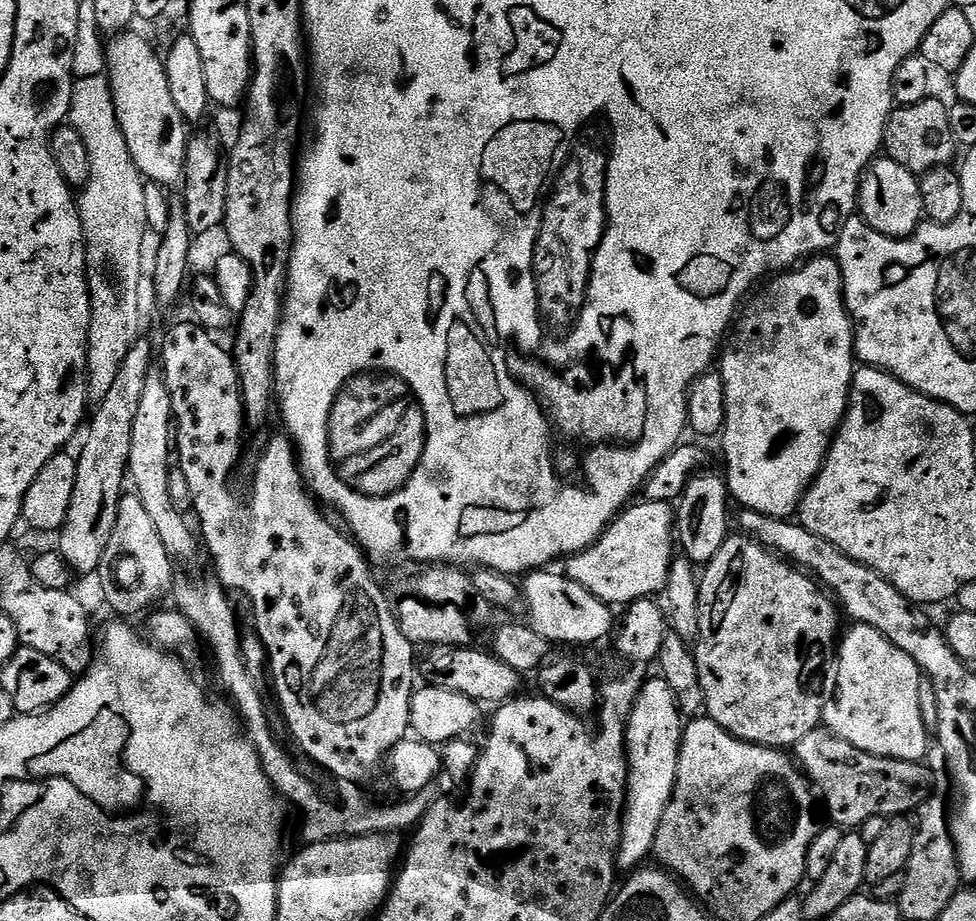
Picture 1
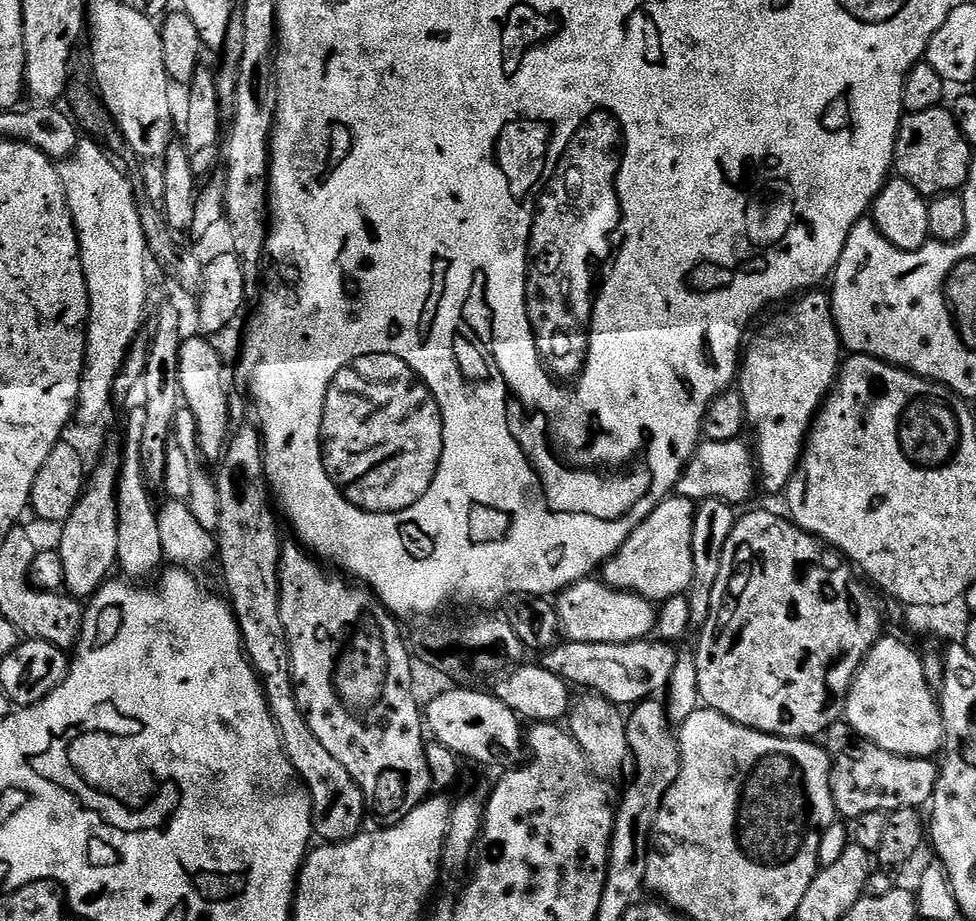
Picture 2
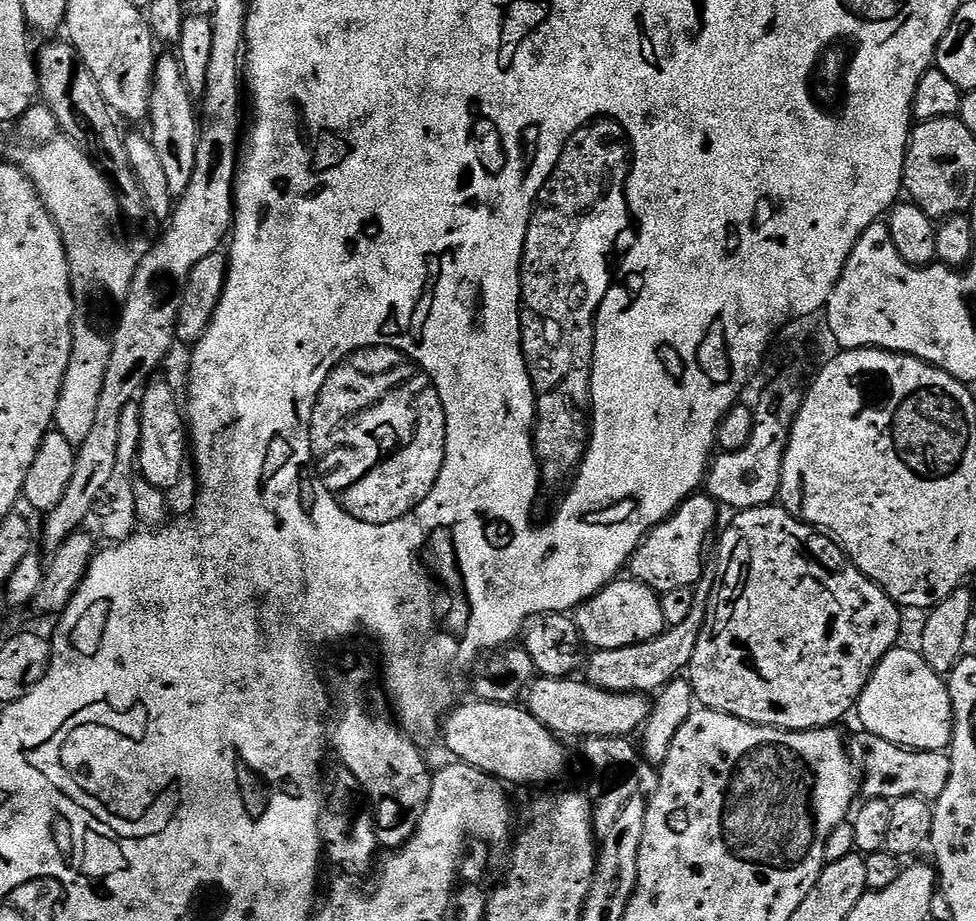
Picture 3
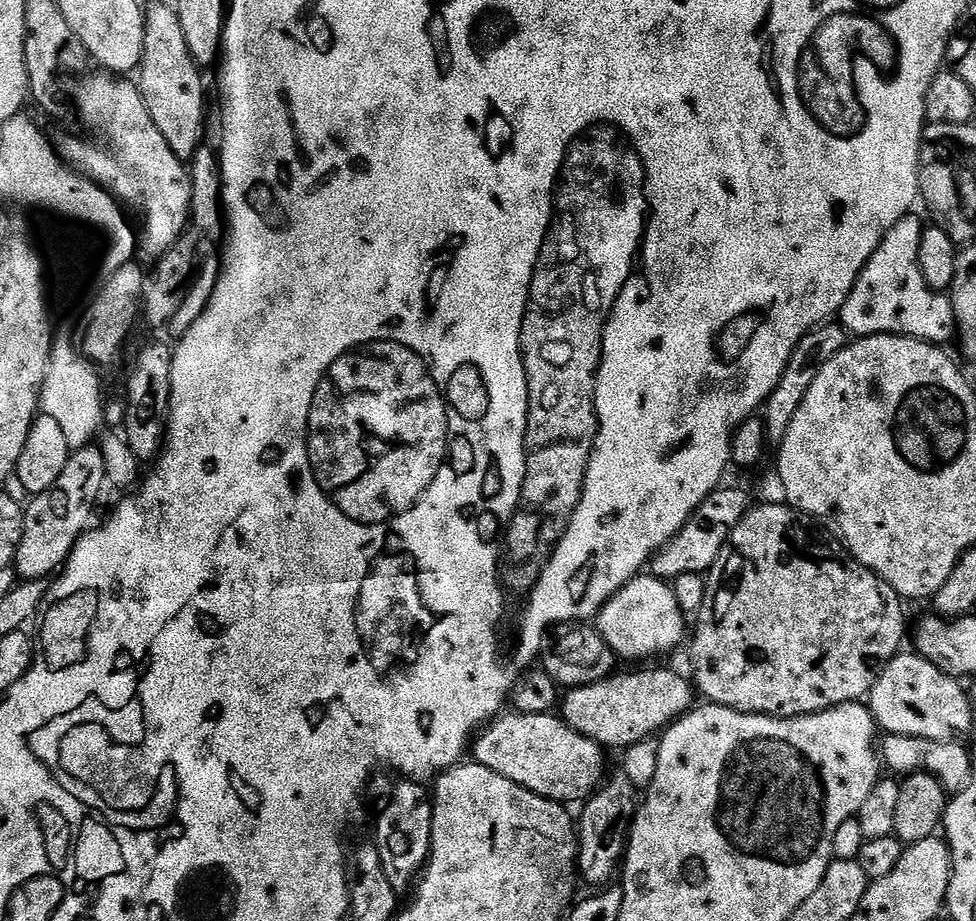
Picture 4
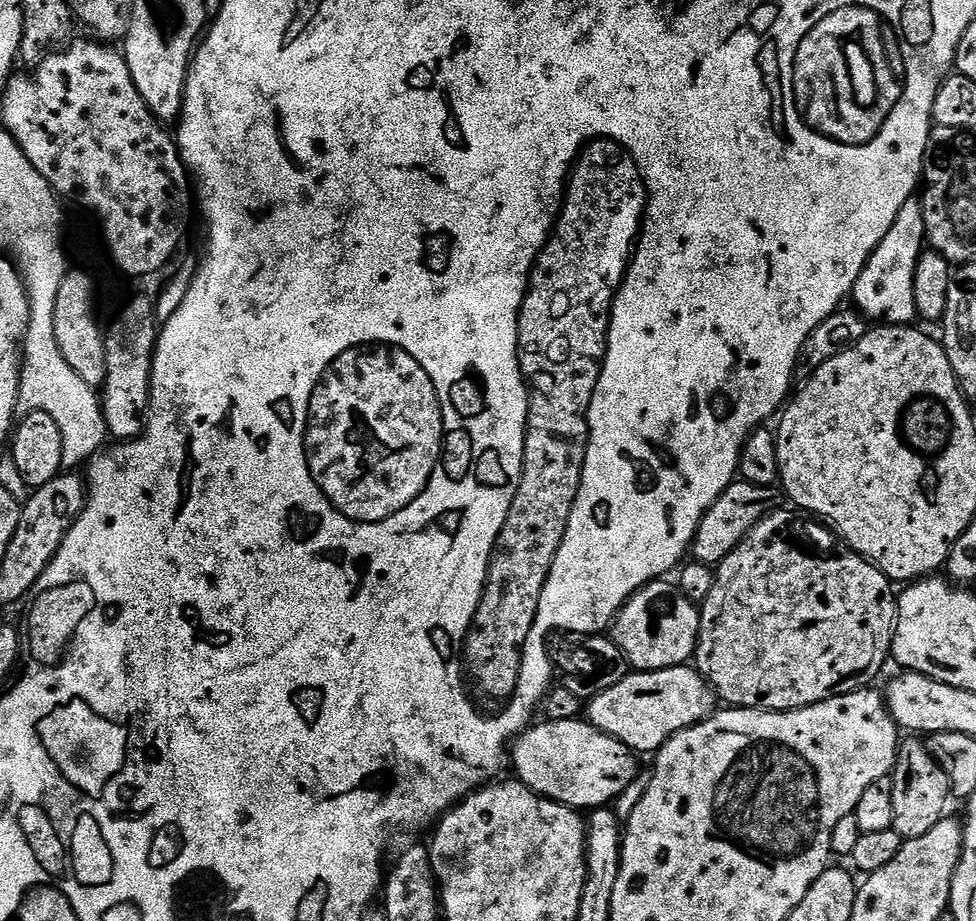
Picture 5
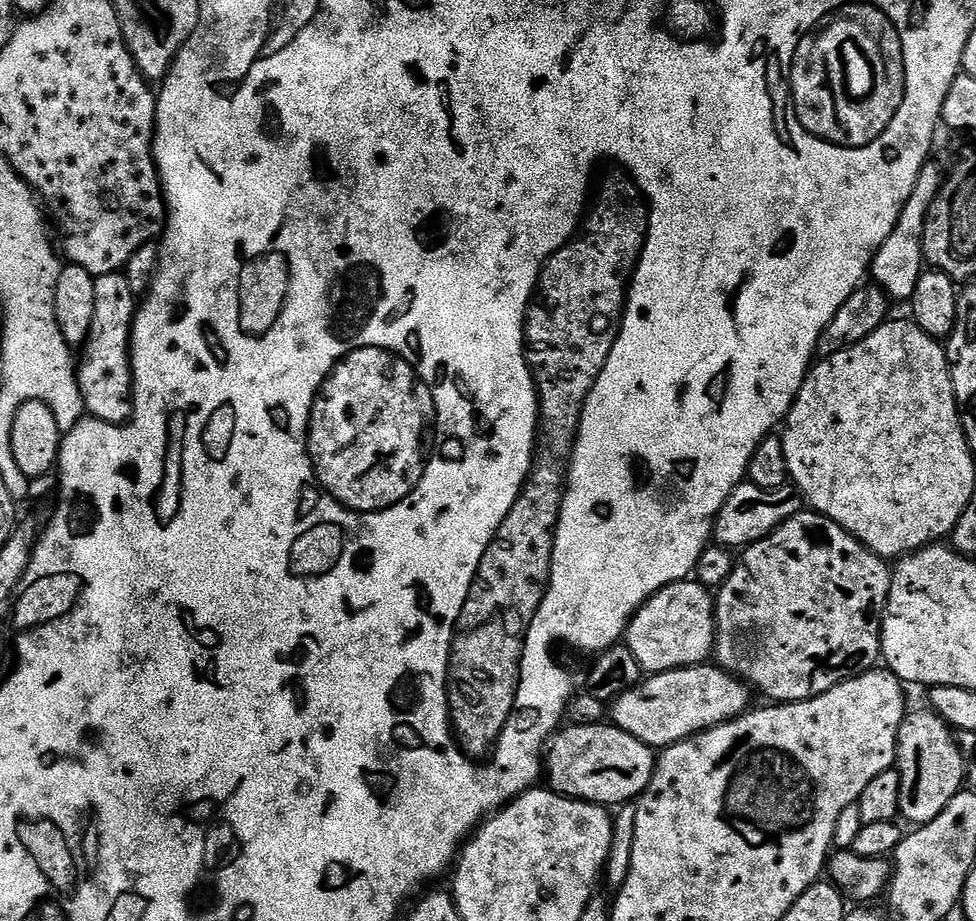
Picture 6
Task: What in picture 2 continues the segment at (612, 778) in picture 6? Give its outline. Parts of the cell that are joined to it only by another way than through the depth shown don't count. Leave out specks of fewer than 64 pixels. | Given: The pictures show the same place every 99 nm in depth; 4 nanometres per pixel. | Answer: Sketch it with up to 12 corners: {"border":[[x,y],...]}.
{"border":[[449,689],[426,728],[457,758],[519,765],[521,717],[491,691]]}

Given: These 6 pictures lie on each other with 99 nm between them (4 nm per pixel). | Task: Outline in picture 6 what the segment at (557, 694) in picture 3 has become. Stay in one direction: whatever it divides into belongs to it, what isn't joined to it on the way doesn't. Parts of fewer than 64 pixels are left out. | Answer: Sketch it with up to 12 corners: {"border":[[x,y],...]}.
{"border":[[705,662],[649,675],[610,720],[663,750],[749,711],[743,680]]}

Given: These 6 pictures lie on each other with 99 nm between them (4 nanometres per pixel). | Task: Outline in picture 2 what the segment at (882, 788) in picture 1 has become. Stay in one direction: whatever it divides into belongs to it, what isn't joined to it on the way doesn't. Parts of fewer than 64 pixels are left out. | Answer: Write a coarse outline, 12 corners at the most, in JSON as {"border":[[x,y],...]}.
{"border":[[847,722],[822,740],[845,821],[931,801],[935,759],[882,750]]}

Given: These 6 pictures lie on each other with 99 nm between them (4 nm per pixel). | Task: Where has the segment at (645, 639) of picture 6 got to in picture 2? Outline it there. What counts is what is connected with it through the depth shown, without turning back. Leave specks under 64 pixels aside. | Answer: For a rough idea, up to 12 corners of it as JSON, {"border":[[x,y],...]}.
{"border":[[579,580],[554,604],[571,642],[653,635],[657,609],[637,592]]}

